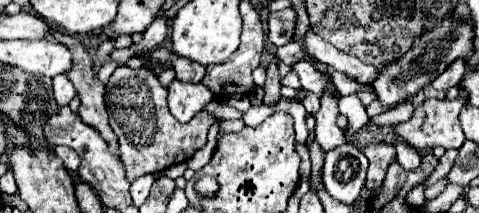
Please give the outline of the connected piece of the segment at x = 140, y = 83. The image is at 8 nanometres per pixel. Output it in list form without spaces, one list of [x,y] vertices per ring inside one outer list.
[[[118,67],[106,85],[106,107],[110,115],[110,127],[120,141],[120,159],[126,169],[126,177],[134,183],[148,173],[160,173],[176,163],[188,161],[198,149],[206,145],[206,135],[218,119],[212,113],[200,111],[188,123],[180,123],[168,109],[168,91],[158,83],[158,77],[146,69]]]

